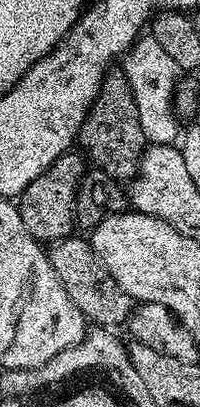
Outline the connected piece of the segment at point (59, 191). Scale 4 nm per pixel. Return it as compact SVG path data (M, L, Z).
M69 151L54 159L54 163L50 163L50 167L46 167L46 171L42 171L42 175L38 175L38 179L34 179L34 183L20 193L18 208L22 223L26 223L26 231L30 231L36 241L51 243L73 236L77 228L76 186L84 178L85 172L85 158L79 152Z

